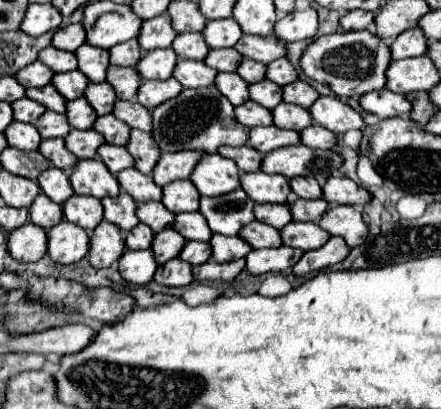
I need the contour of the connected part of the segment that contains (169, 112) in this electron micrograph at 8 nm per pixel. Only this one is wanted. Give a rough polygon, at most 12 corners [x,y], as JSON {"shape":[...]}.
{"shape":[[215,85],[153,109],[163,151],[247,143]]}

